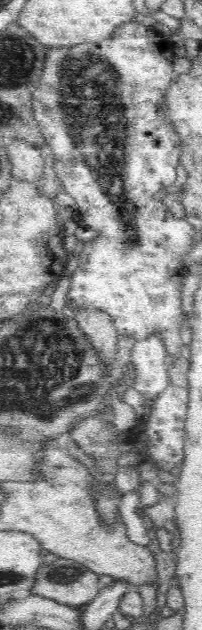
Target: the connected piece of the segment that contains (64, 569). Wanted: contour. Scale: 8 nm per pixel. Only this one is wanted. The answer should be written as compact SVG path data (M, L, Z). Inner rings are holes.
M54 557L48 565L42 562L36 571L35 585L30 589L30 594L44 596L58 603L77 607L90 603L97 596L102 587L98 581L99 575L89 571L85 565L78 566L74 560Z

